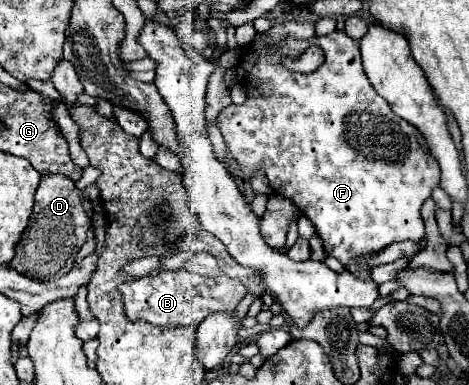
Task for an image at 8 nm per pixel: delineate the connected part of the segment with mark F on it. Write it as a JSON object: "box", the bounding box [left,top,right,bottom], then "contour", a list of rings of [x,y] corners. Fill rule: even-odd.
{"box":[217,31,439,279],"contour":[[[333,31],[331,35],[325,35],[325,37],[313,37],[313,39],[305,39],[305,41],[297,41],[297,39],[283,39],[279,43],[273,43],[269,37],[265,37],[265,33],[257,33],[255,37],[255,43],[249,45],[249,49],[241,51],[241,63],[235,67],[237,71],[237,77],[239,77],[239,85],[247,91],[247,101],[243,105],[229,105],[227,109],[223,109],[217,117],[217,127],[221,129],[223,133],[223,139],[227,143],[227,149],[229,153],[233,155],[233,159],[237,161],[237,165],[241,167],[241,171],[251,177],[257,169],[261,169],[267,179],[269,179],[269,185],[273,187],[273,191],[277,191],[279,195],[291,199],[299,211],[315,225],[319,237],[325,241],[325,251],[327,255],[339,259],[343,263],[343,267],[351,273],[357,273],[357,277],[365,277],[369,279],[371,277],[371,271],[365,269],[365,267],[359,267],[359,265],[349,265],[349,261],[353,261],[355,257],[363,257],[363,255],[371,255],[371,253],[377,253],[379,249],[395,243],[395,241],[405,241],[405,239],[411,239],[411,241],[421,241],[423,235],[425,235],[425,227],[423,227],[423,219],[421,219],[421,205],[425,199],[431,197],[431,191],[433,187],[439,185],[439,165],[435,161],[435,157],[429,153],[429,147],[427,147],[427,141],[425,137],[421,135],[421,131],[417,127],[413,127],[411,123],[407,123],[405,119],[397,117],[391,107],[385,103],[383,97],[379,97],[375,93],[375,89],[371,87],[365,71],[363,71],[363,65],[361,65],[361,53],[359,53],[359,41],[353,41],[351,37],[347,37],[345,31]],[[267,39],[267,47],[261,47],[261,41]],[[309,47],[321,47],[323,53],[325,53],[325,61],[323,65],[313,71],[313,73],[293,73],[289,69],[285,69],[281,65],[281,57],[291,57],[291,59],[297,59],[305,49]]]}

